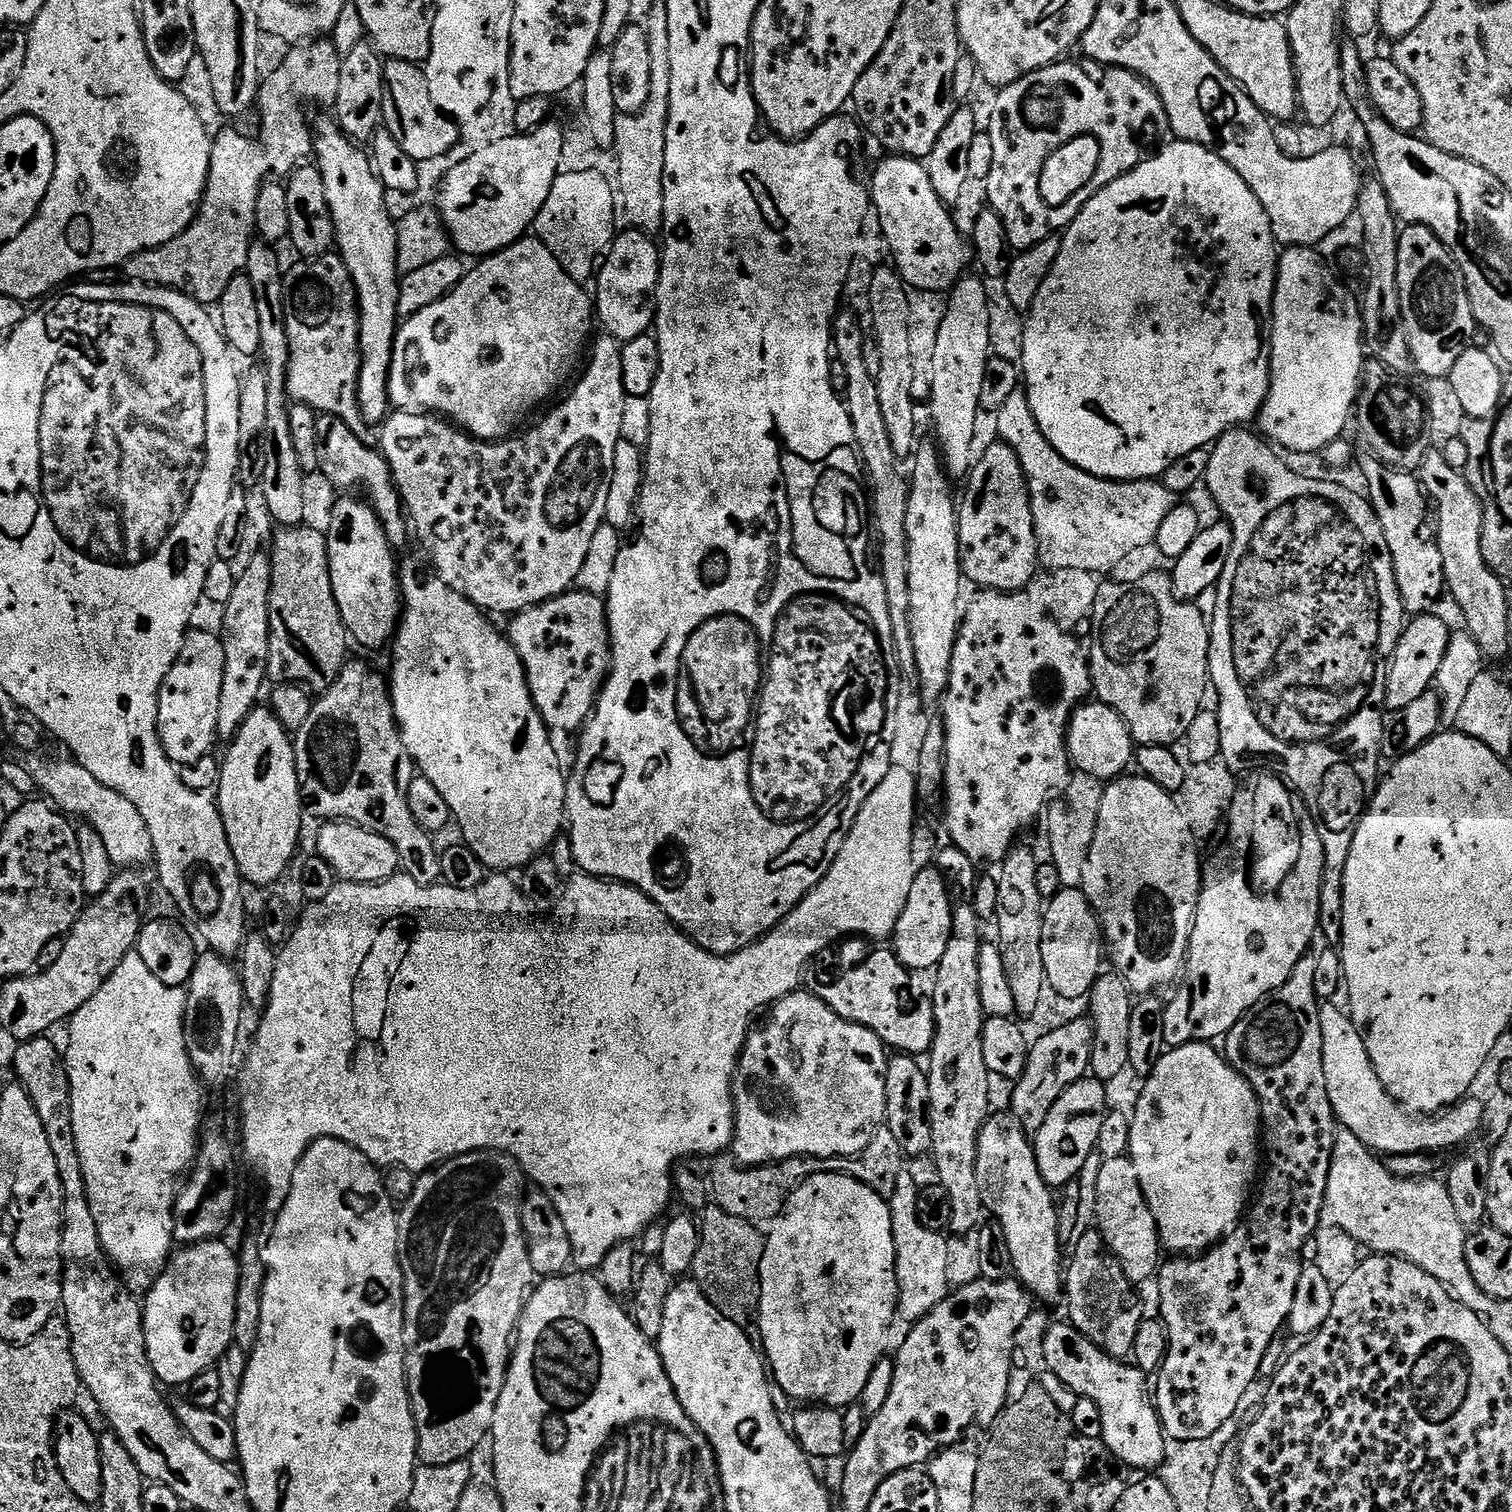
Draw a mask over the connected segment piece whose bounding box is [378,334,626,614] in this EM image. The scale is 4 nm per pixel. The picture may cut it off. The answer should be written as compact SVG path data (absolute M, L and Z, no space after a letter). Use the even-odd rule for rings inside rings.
M601 335L601 340L592 348L592 357L583 365L584 377L571 385L572 393L561 402L557 408L552 408L533 428L525 427L517 440L505 438L495 442L478 440L475 438L463 438L461 429L453 426L449 421L436 414L417 414L407 410L396 410L383 421L384 429L380 432L379 451L384 461L388 463L392 471L395 491L400 492L408 512L412 515L412 524L416 527L416 536L420 544L432 555L432 564L435 575L439 576L445 584L452 585L456 591L462 593L470 603L485 613L508 612L515 614L524 612L527 608L552 600L556 596L569 591L576 584L578 574L582 570L582 562L586 562L586 554L590 550L590 542L594 534L605 523L606 498L612 481L612 467L614 466L614 450L621 440L622 418L626 393L622 382L622 360L620 358L621 341L613 336Z

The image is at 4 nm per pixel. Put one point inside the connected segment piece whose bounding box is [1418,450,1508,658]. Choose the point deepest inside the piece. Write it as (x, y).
(1479, 592)

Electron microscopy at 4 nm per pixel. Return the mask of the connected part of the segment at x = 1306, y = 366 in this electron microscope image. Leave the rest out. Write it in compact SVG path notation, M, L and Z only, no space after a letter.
M1288 246L1279 253L1270 325L1268 365L1272 377L1268 397L1260 409L1258 425L1259 431L1281 449L1320 454L1345 435L1344 427L1347 424L1349 427L1353 419L1358 389L1362 384L1360 371L1364 368L1364 356L1366 360L1366 345L1364 324L1360 320L1361 301L1352 297L1351 290L1332 273L1331 266L1316 251L1312 246Z

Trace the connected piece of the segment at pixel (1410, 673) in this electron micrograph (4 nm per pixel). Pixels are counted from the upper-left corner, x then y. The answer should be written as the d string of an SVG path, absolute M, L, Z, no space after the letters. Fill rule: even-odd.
M1425 614L1407 621L1396 652L1388 665L1384 703L1389 709L1392 707L1392 710L1399 710L1410 706L1410 702L1422 698L1422 694L1426 694L1433 687L1438 666L1442 666L1442 658L1446 658L1450 635L1447 622L1436 615Z

